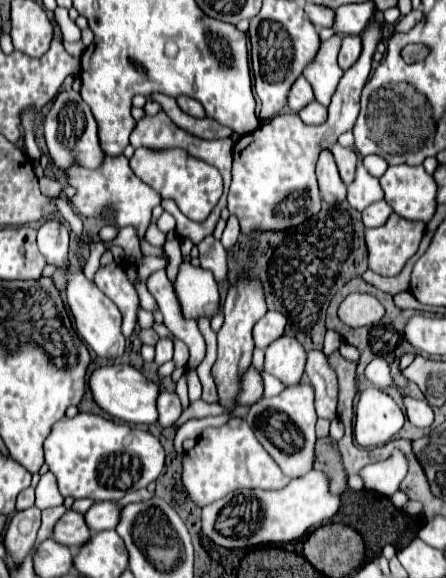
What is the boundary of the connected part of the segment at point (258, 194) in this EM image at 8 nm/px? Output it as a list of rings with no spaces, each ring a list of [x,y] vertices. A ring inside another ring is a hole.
[[[375,20],[363,32],[363,52],[359,62],[347,70],[331,98],[329,118],[321,126],[307,126],[299,114],[277,114],[255,132],[241,136],[233,146],[233,182],[229,188],[229,212],[237,216],[241,234],[255,236],[261,232],[277,232],[295,228],[305,218],[321,210],[321,194],[315,180],[315,164],[323,150],[337,144],[337,138],[353,130],[359,114],[361,88],[369,78],[373,52],[381,40],[381,30]]]

